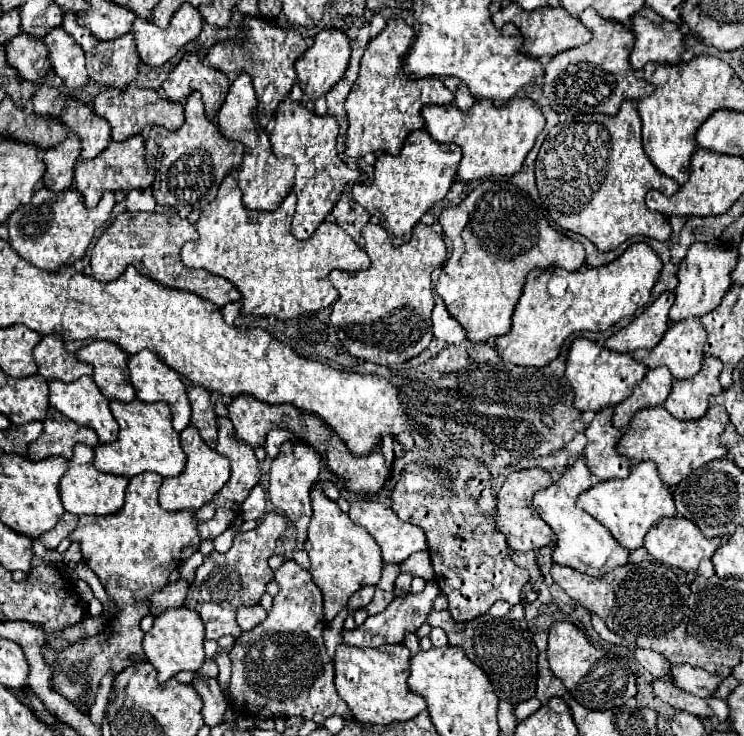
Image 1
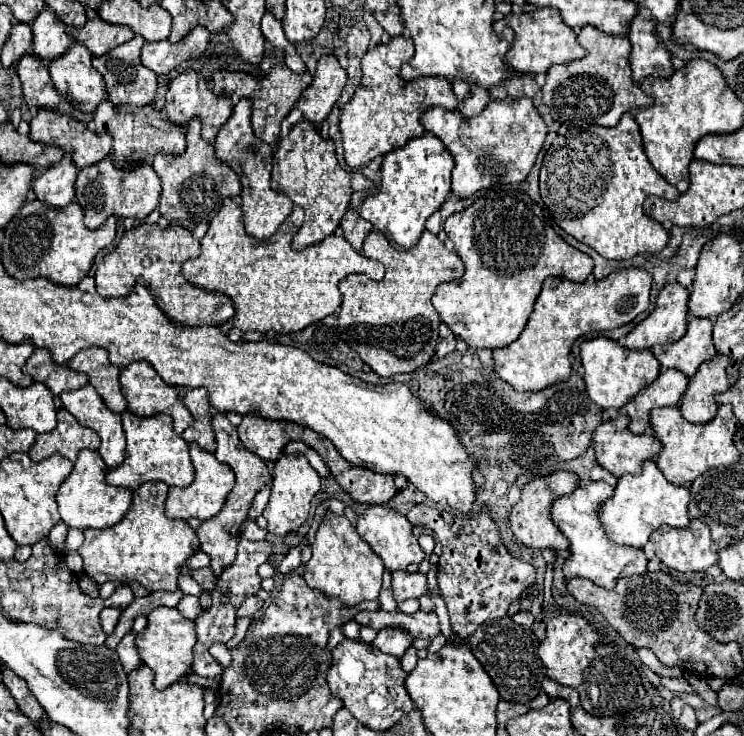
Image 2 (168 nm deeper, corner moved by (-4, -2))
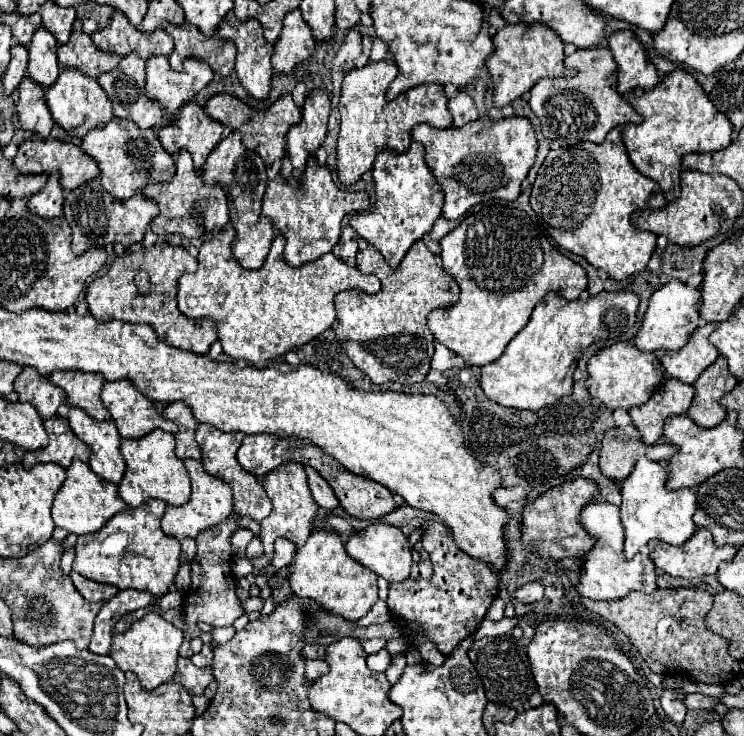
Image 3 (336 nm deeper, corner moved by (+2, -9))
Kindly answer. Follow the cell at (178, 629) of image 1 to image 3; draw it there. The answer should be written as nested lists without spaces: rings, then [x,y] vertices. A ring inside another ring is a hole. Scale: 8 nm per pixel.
[[[149,612],[141,620],[133,622],[131,628],[123,634],[115,634],[109,654],[111,658],[123,668],[123,672],[133,670],[141,684],[145,684],[147,690],[157,688],[163,682],[169,682],[177,670],[177,658],[179,658],[179,646],[183,642],[183,632],[167,622],[163,616]]]

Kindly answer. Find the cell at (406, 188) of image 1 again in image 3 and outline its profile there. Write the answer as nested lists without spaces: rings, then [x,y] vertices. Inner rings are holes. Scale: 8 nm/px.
[[[411,144],[407,152],[395,154],[385,150],[377,156],[373,164],[373,182],[375,182],[375,208],[369,214],[355,214],[351,218],[351,228],[375,246],[391,268],[397,268],[413,242],[421,240],[427,234],[435,220],[441,216],[443,194],[431,176],[431,170],[425,164],[423,146]]]

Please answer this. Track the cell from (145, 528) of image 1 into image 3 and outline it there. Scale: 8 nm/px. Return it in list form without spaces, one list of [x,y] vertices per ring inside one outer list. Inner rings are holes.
[[[149,500],[139,508],[125,508],[123,512],[115,514],[101,530],[79,536],[75,544],[77,554],[73,570],[89,580],[113,584],[119,590],[147,590],[157,598],[167,594],[167,588],[179,570],[181,544],[179,540],[171,540],[171,536],[163,534],[159,526],[165,508],[167,504],[161,500]]]

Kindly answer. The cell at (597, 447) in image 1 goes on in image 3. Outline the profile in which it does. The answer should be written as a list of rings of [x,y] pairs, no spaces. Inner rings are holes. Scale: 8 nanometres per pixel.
[[[635,426],[613,428],[611,432],[605,434],[601,442],[599,468],[607,478],[621,482],[633,472],[641,456],[655,460],[655,462],[663,462],[663,460],[669,460],[677,450],[679,448],[675,444],[667,444],[667,442],[647,446],[641,440]]]

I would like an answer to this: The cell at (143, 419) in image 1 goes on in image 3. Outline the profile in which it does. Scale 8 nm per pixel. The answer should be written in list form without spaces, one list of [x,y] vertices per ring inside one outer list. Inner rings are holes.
[[[153,430],[151,434],[139,440],[121,440],[121,454],[127,462],[125,476],[121,480],[119,496],[127,502],[127,506],[137,508],[147,500],[163,500],[171,506],[183,506],[189,502],[191,488],[185,464],[175,456],[175,438],[163,430]]]

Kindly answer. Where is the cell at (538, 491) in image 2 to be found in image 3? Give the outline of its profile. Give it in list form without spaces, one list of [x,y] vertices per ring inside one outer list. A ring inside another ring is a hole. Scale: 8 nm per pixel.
[[[577,478],[577,480],[565,482],[563,486],[551,488],[547,494],[525,504],[523,544],[529,548],[535,548],[537,554],[541,554],[545,558],[555,558],[555,560],[583,556],[583,552],[587,554],[593,548],[595,538],[589,536],[589,532],[581,526],[579,514],[581,514],[583,506],[597,500],[597,496],[599,496],[599,488],[593,480]]]

